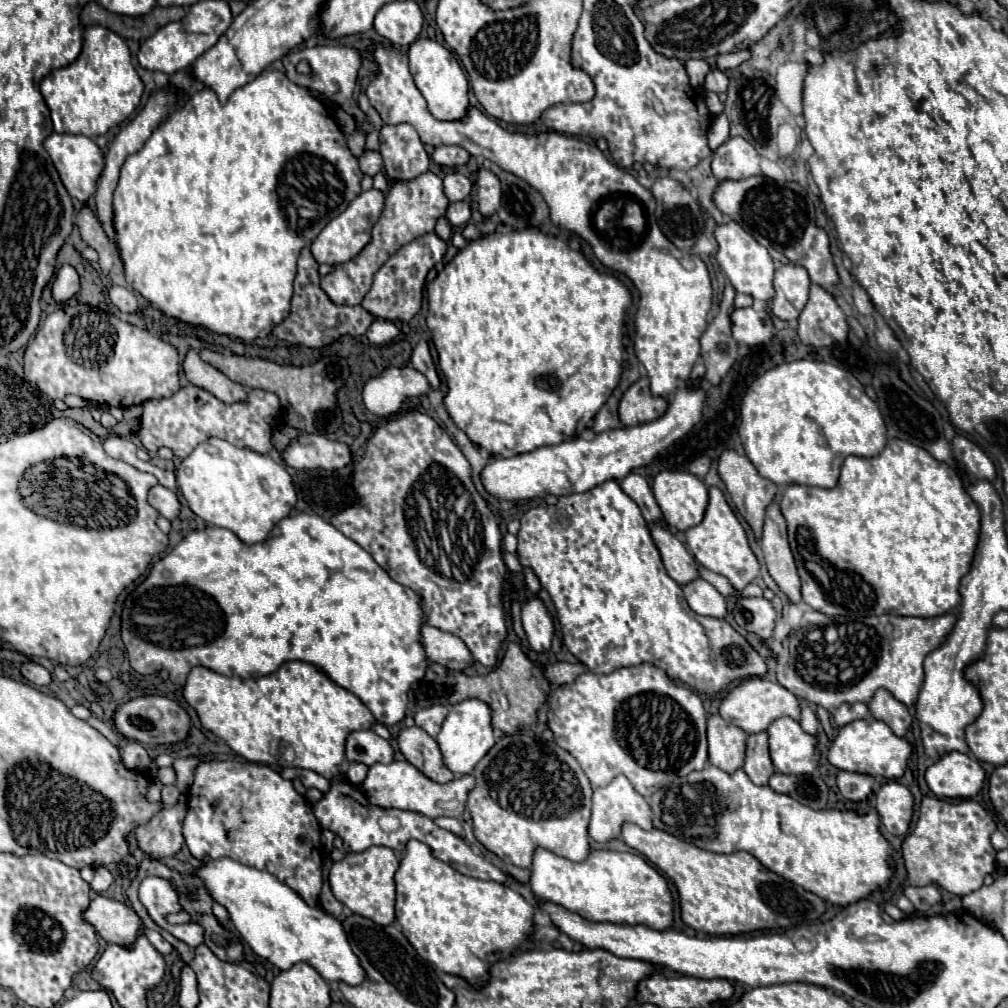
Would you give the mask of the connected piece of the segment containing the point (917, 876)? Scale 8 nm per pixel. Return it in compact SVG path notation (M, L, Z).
M926 796L920 804L920 818L914 830L902 842L910 884L946 884L946 890L952 890L956 896L978 890L984 884L984 876L996 872L996 850L990 844L990 834L994 830L996 824L992 816L978 802L960 800L958 804L952 804Z

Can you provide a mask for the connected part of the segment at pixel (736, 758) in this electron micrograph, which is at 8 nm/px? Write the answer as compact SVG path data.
M718 714L708 718L708 760L720 770L732 774L744 764L748 734L728 724Z

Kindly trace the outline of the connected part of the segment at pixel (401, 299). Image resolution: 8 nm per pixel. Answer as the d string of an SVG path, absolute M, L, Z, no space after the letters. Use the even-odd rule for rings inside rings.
M428 232L416 240L412 240L410 244L402 246L396 254L392 254L388 258L388 262L378 270L378 274L374 276L374 284L368 290L368 294L362 300L362 306L376 318L384 318L384 320L398 320L398 322L408 322L414 314L418 314L420 306L422 306L422 288L426 282L426 274L430 268L434 268L444 252L446 252L446 242L436 234L436 232Z

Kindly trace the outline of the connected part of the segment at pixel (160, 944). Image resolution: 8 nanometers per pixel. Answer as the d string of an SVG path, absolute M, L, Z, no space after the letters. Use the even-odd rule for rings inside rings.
M144 930L144 934L146 934L146 938L150 940L150 944L152 944L160 954L170 954L170 952L172 952L172 946L170 946L158 932L154 932L154 930Z

